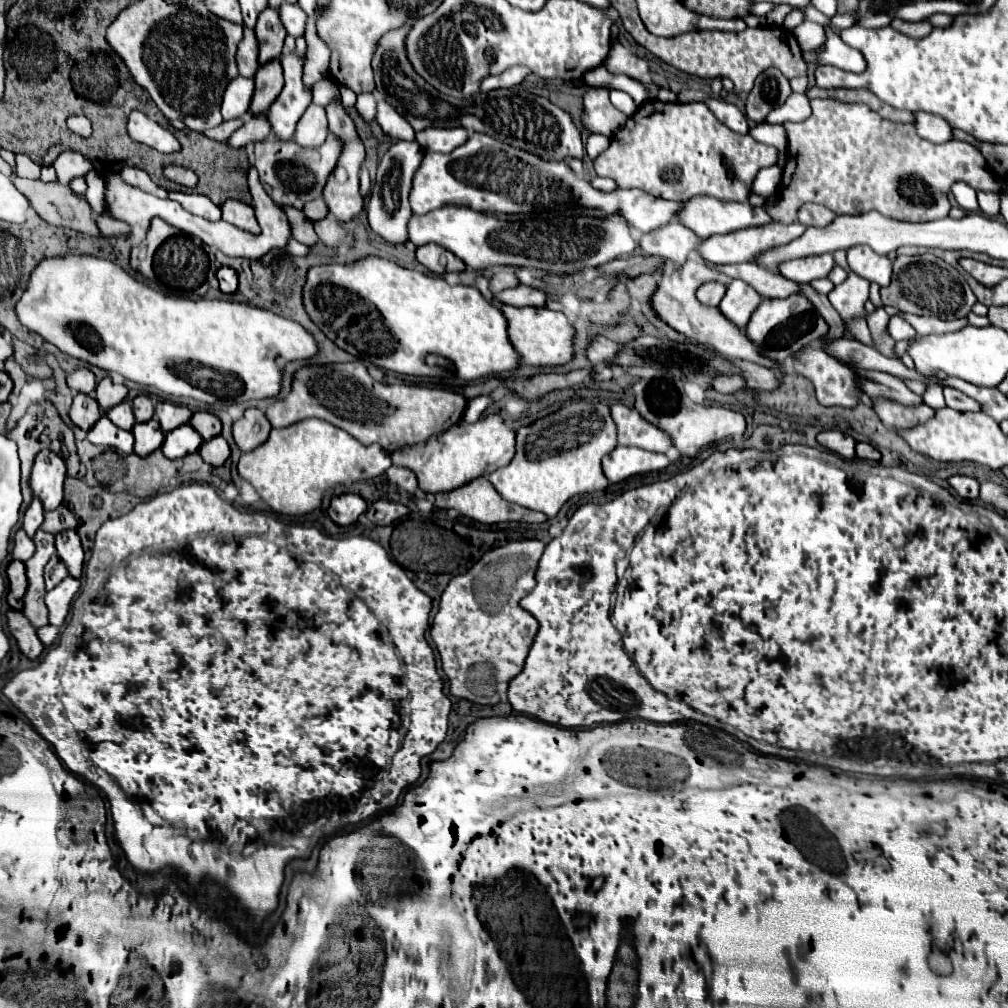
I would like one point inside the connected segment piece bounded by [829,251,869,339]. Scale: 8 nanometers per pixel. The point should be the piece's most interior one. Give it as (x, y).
(849, 298)

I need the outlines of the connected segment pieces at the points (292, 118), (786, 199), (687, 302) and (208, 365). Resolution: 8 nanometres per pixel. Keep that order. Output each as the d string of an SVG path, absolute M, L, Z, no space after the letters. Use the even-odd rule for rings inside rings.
M291 51L287 55L281 55L279 61L285 75L285 87L277 101L271 105L271 111L267 111L267 121L275 139L289 141L299 117L309 107L313 93L303 83L303 67L307 57L299 57L295 51Z
M833 99L811 101L811 117L803 123L783 123L787 131L787 163L783 167L783 179L777 191L777 203L765 205L765 211L785 225L797 221L797 211L805 203L817 203L829 207L837 215L859 215L867 211L879 211L881 215L907 223L925 223L949 215L947 191L955 181L965 181L976 191L999 191L1001 181L987 171L983 155L975 151L969 143L951 139L947 143L935 145L919 139L911 123L893 123L879 117L867 105L860 103L839 103ZM923 183L923 195L915 191L915 185Z
M689 259L681 269L673 271L671 275L663 275L659 289L653 295L653 309L657 311L657 315L671 325L675 331L681 331L687 339L693 339L697 343L707 343L711 345L715 351L719 351L721 355L727 357L737 357L737 359L745 359L745 361L753 361L759 363L763 367L777 367L777 363L771 363L771 359L763 359L763 355L759 355L759 347L755 347L745 335L743 329L737 329L733 323L729 323L717 307L707 307L701 305L695 299L695 291L699 285L707 283L709 279L729 279L723 273L715 271L713 267L707 267L701 259Z
M89 255L43 259L43 263L31 273L29 287L15 311L25 327L75 359L87 361L105 371L115 371L135 383L157 387L163 393L193 397L209 405L227 407L235 405L235 401L243 403L277 397L283 383L283 367L277 365L277 355L285 361L301 361L317 355L315 337L291 319L250 304L249 310L245 310L245 303L193 299L186 294L157 291L125 273L119 265Z

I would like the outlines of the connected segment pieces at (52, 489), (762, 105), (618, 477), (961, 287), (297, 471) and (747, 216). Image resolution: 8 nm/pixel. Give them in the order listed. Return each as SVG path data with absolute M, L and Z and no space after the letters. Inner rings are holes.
M41 451L35 457L31 471L31 489L41 499L43 509L55 509L63 501L63 479L65 463L53 451Z
M767 69L755 79L755 87L747 97L747 117L755 123L763 123L771 109L785 103L791 95L791 85L779 69Z
M617 445L611 453L603 457L603 473L609 479L609 483L623 481L631 475L649 473L649 471L661 471L669 465L667 455L663 453L651 453L637 447L621 447Z
M925 253L919 257L897 257L893 263L893 279L889 287L881 289L883 305L893 305L899 311L909 311L915 315L935 315L943 321L953 321L967 317L969 323L975 327L987 327L990 325L987 317L979 317L971 313L971 307L977 303L973 291L969 289L967 281L961 277L961 273L947 265L943 259ZM971 313L971 315L967 315Z
M305 419L285 429L271 429L265 443L239 459L239 475L249 481L259 497L283 515L307 515L319 509L323 493L337 483L355 483L383 475L391 467L389 453L379 445L359 445L343 429L321 421Z
M699 195L685 201L683 213L679 213L679 221L693 229L701 239L707 239L711 235L725 235L739 229L769 225L771 217L763 211L763 207Z

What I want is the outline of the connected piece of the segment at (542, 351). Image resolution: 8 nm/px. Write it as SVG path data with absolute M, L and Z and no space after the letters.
M503 305L501 309L509 321L509 339L515 351L521 355L523 363L535 367L559 367L573 359L575 327L561 311L535 309L535 307L511 307L511 305Z

